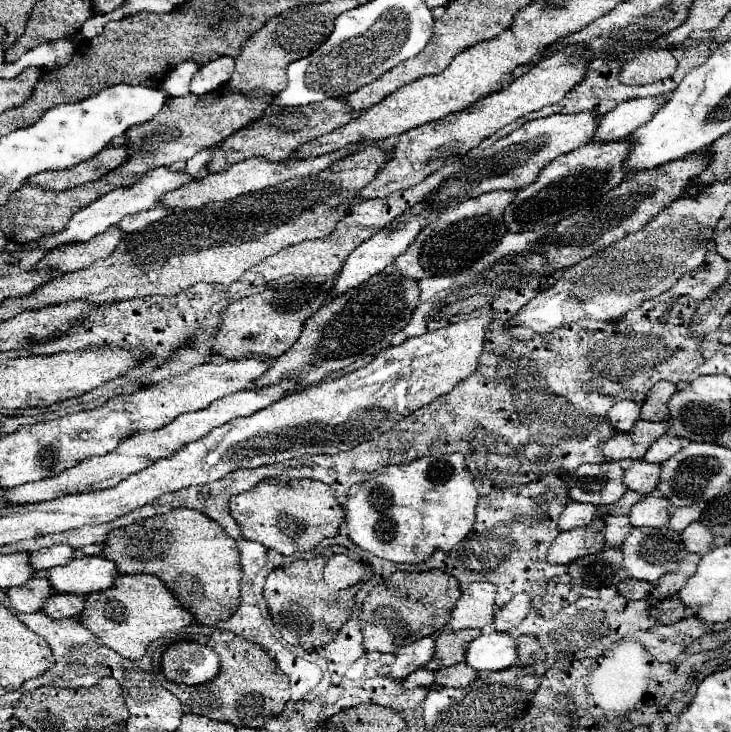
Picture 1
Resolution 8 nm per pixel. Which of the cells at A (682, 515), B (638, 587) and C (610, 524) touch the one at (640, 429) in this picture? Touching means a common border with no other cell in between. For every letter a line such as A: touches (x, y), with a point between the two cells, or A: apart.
A: apart
B: apart
C: apart

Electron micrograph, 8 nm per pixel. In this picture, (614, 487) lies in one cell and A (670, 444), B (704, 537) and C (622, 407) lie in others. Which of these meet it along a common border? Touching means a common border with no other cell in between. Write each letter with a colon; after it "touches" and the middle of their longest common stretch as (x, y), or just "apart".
A: apart
B: apart
C: apart

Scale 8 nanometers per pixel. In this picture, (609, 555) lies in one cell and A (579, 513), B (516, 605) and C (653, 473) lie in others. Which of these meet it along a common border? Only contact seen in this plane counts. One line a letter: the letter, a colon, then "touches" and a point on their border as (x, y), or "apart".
A: apart
B: apart
C: apart

